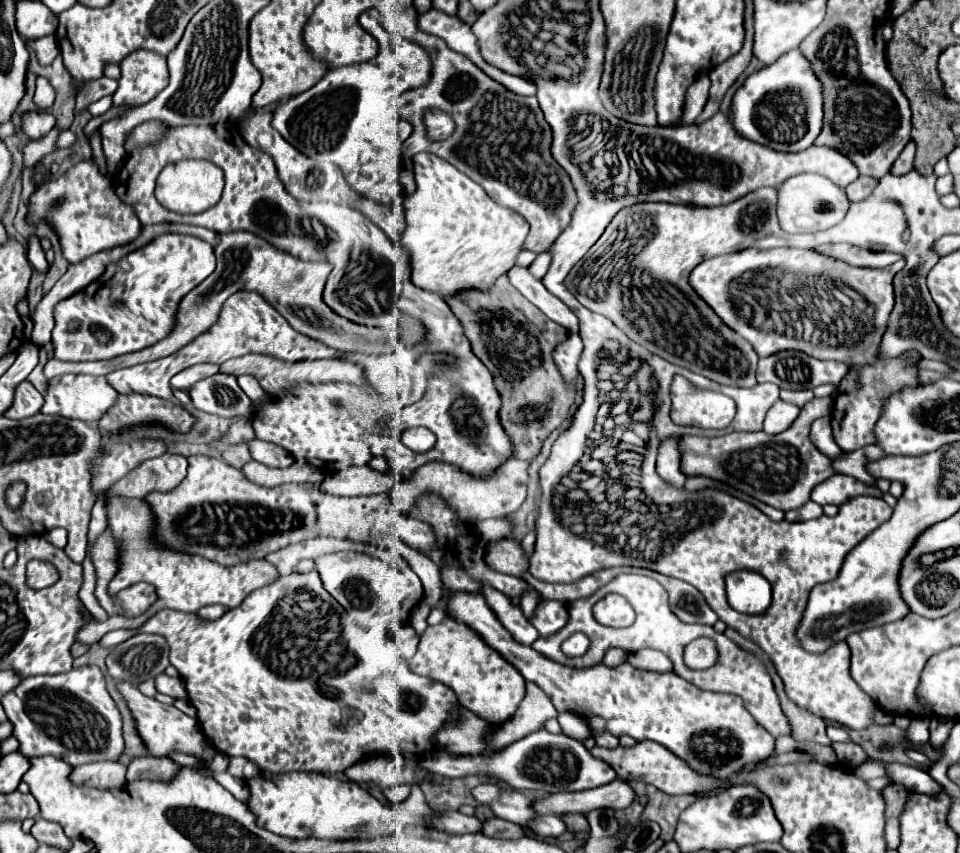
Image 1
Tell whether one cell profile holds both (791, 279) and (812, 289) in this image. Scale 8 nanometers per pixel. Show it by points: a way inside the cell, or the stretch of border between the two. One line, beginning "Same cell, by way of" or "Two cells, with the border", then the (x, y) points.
Same cell, by way of (801, 286)

